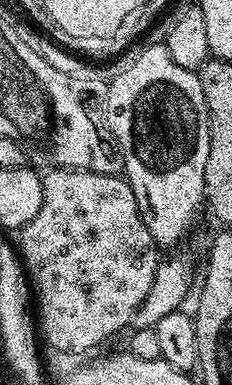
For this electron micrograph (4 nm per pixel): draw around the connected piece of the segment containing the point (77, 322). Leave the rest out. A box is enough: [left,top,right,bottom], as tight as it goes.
[20,168,160,354]

